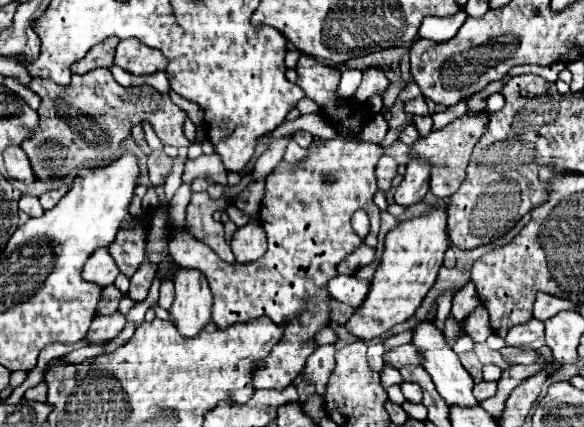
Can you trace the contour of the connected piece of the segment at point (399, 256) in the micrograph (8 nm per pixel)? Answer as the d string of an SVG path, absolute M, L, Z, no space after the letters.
M432 207L428 215L418 215L396 225L384 239L384 253L374 273L364 305L352 315L346 329L358 339L376 339L394 325L408 321L436 281L442 267L446 241L446 207Z

